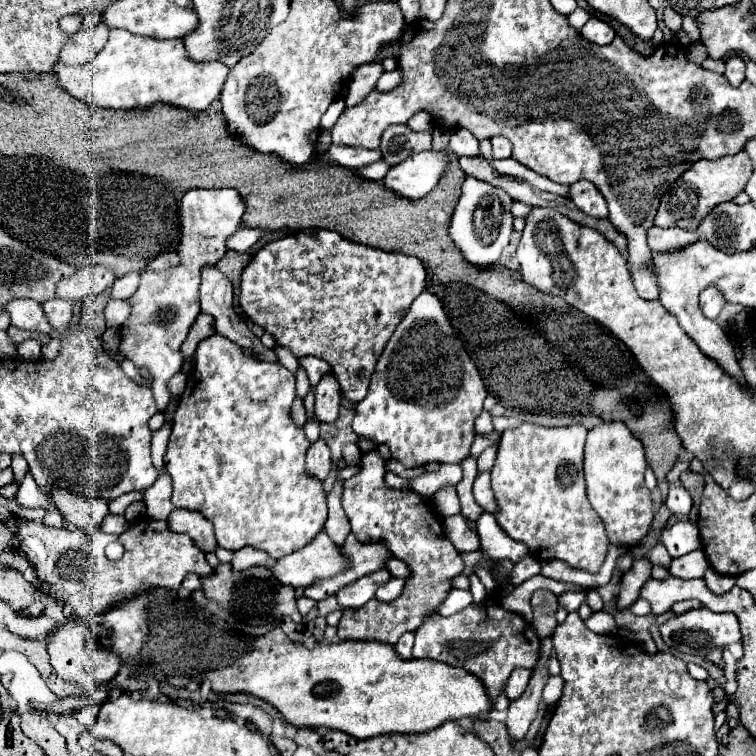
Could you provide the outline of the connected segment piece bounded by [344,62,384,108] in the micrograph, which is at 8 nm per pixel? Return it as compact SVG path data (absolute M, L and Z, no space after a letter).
M370 62L360 66L350 80L348 95L345 97L346 108L359 104L372 90L375 89L378 78L382 76L382 66L378 62Z

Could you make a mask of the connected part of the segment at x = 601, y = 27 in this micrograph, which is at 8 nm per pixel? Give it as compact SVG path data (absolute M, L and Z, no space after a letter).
M590 18L588 22L586 22L586 26L582 28L582 32L580 32L588 42L592 42L592 44L598 44L598 46L606 46L606 44L610 44L612 40L614 40L614 30L604 22L604 20L600 20L600 18Z

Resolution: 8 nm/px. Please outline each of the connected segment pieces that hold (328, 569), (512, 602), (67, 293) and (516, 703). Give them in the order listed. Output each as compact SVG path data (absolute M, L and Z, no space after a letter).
M322 530L304 548L276 560L270 566L270 572L280 584L306 588L318 580L336 576L346 568L346 564L348 560L340 554L340 548L334 546L326 530Z
M539 574L520 586L516 586L514 590L505 597L497 598L497 601L506 610L521 615L530 624L533 622L533 612L530 603L531 595L538 589L546 589L554 592L557 596L567 591L576 591L581 587L575 584L566 584L544 577Z
M86 266L72 278L58 284L56 296L66 300L84 300L86 296L98 296L116 282L116 274L106 266Z
M544 638L542 640L542 648L540 648L540 660L536 664L536 668L532 670L532 678L530 684L526 688L526 692L510 702L508 708L508 716L506 716L506 726L508 726L508 734L512 740L512 746L516 746L520 740L526 738L528 726L532 724L532 720L536 718L536 710L542 698L542 688L548 680L548 654L552 650L552 640Z

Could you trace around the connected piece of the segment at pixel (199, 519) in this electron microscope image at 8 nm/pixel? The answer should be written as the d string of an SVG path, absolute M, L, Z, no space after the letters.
M172 510L172 514L168 516L168 528L172 528L172 532L178 534L188 534L198 548L202 548L202 552L214 552L216 538L214 538L214 530L212 524L208 520L204 520L204 516L200 516L200 512L192 512L192 510Z

